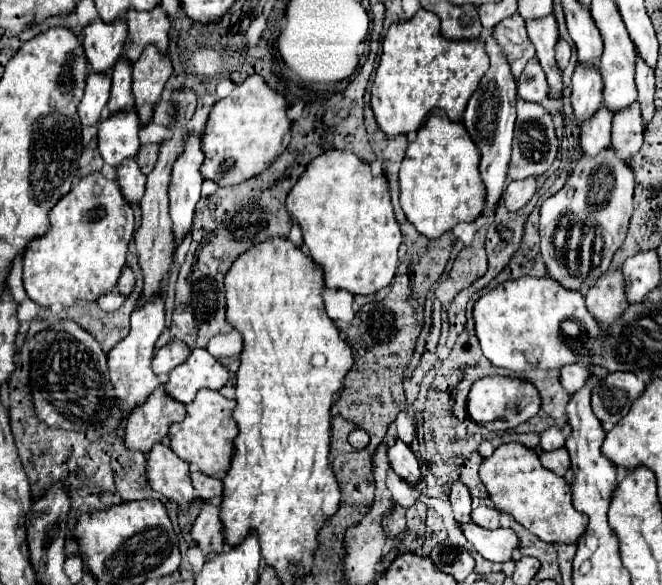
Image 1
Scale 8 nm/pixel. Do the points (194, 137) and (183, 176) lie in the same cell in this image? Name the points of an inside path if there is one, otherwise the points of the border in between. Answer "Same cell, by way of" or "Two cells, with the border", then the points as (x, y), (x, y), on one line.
Same cell, by way of (190, 157)

